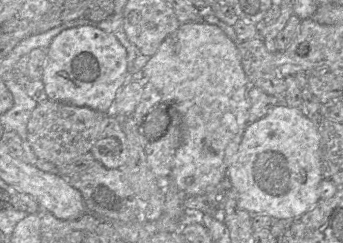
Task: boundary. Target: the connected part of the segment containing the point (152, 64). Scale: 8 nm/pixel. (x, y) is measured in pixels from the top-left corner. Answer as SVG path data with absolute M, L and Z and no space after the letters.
M204 21L183 23L180 24L177 30L164 39L158 51L153 56L151 56L149 61L146 63L145 67L143 68L143 73L145 81L152 83L158 89L164 99L167 101L172 101L176 104L182 118L182 140L174 155L173 168L168 177L171 177L177 184L177 187L187 196L205 194L210 189L219 185L223 178L227 175L225 154L226 149L237 136L242 136L245 127L249 123L248 113L250 109L250 102L248 90L251 86L251 83L242 67L241 57L237 49L237 45L217 25L209 24Z

